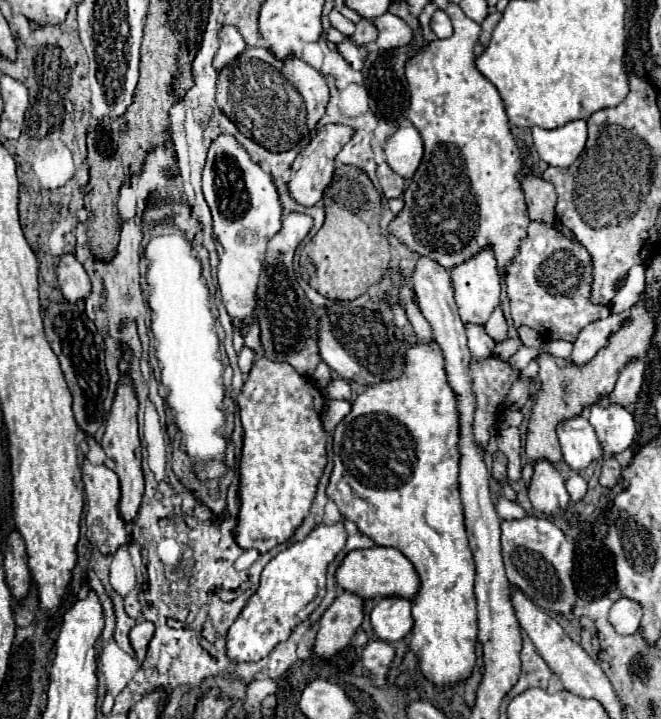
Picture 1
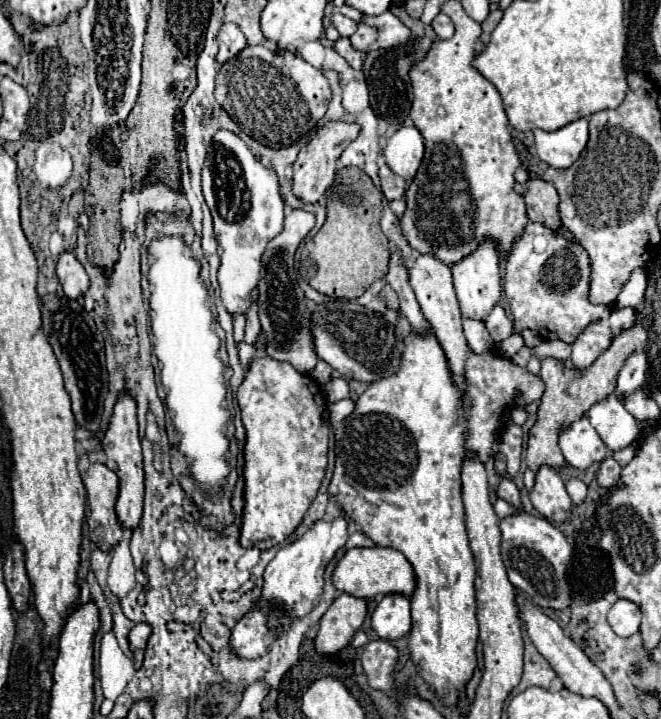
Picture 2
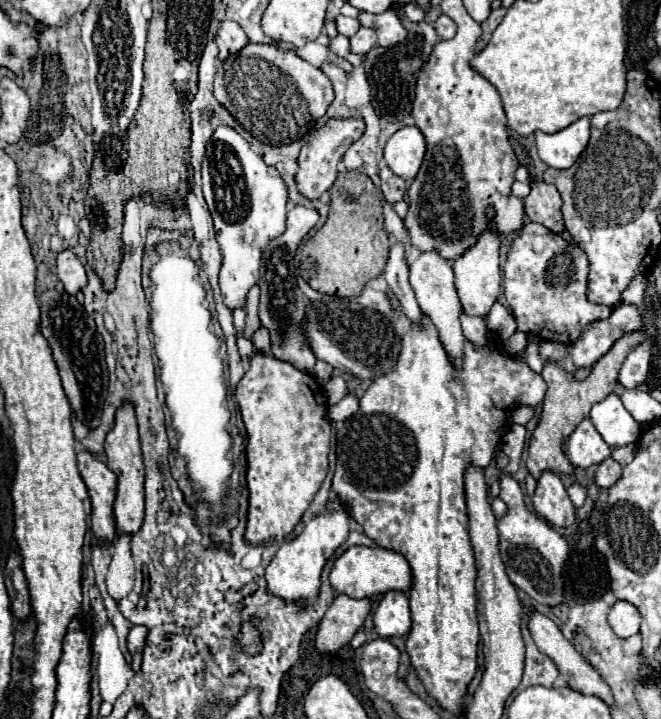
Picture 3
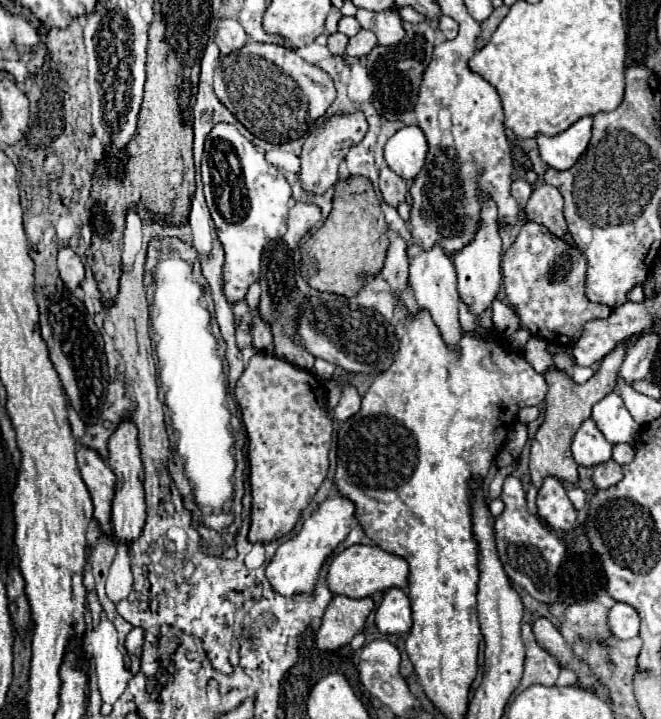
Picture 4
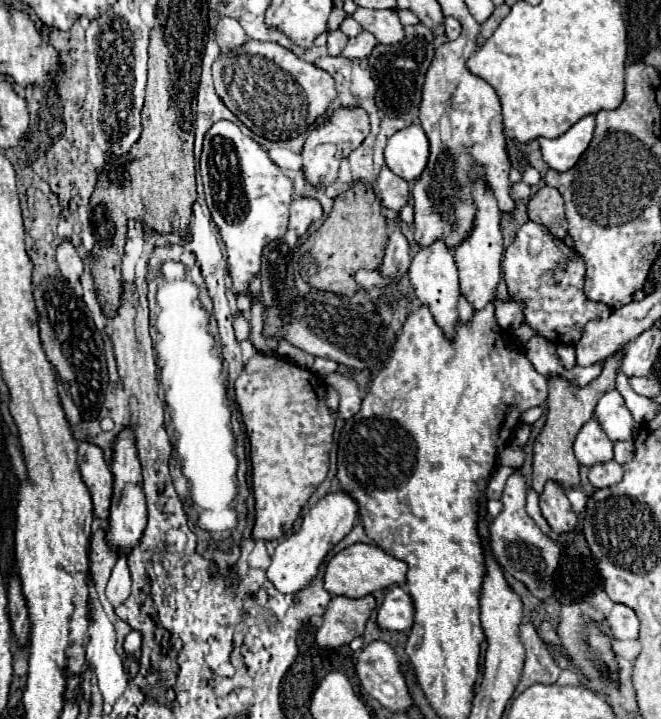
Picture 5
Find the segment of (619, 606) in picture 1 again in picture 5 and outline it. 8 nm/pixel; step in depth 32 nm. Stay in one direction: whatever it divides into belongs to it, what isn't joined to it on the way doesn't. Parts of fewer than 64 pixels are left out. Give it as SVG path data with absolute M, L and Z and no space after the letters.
M614 604L614 608L610 610L608 618L606 618L606 626L610 630L610 634L618 640L632 640L638 638L638 616L630 606L624 604Z

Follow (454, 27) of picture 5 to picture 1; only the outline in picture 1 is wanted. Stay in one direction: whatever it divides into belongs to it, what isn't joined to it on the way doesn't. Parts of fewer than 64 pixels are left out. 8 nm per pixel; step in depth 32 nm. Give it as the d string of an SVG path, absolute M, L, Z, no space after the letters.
M436 10L430 18L430 28L438 38L448 38L452 36L452 22L448 20L448 14L442 10Z

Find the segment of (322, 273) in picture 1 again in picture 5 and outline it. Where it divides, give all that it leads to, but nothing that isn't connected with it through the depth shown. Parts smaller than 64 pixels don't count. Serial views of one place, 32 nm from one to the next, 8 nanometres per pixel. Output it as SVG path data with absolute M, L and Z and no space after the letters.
M358 180L354 182L354 186L334 198L334 208L326 222L300 245L300 274L316 290L326 290L350 298L358 292L354 274L362 268L378 270L386 244L388 224L382 214L380 200L376 200L374 190L368 182Z

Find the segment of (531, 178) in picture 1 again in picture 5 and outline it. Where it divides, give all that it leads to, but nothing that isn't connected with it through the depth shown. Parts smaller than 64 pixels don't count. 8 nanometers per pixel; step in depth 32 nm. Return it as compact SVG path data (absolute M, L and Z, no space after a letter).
M542 186L528 202L528 218L546 226L556 238L564 238L568 222L564 216L564 200L556 188Z

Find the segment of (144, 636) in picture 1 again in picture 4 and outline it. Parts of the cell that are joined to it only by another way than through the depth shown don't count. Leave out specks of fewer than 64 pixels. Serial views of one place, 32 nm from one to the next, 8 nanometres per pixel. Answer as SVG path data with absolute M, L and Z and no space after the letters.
M132 628L126 636L126 650L130 654L130 670L132 674L138 674L140 670L140 656L142 656L142 644L144 644L144 630Z

